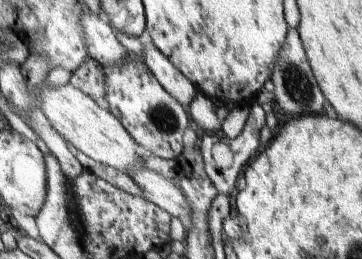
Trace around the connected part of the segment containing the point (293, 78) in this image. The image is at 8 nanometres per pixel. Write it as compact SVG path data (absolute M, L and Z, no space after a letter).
M292 28L287 32L287 42L284 43L281 51L280 61L276 60L272 71L272 82L274 83L274 100L278 102L278 106L284 112L293 114L294 117L322 113L327 98L324 98L324 94L320 92L321 88L315 78L310 61L307 59L306 46L303 44L298 29Z

